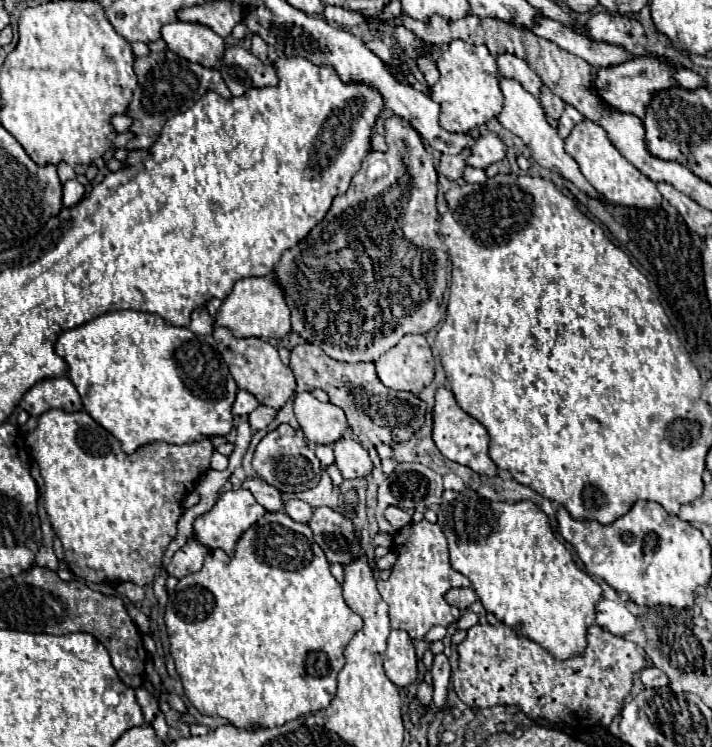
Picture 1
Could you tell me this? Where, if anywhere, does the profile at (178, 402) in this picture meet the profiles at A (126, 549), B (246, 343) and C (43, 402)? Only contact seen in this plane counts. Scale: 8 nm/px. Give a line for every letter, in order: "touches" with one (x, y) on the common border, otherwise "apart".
A: touches (142, 444)
B: touches (225, 362)
C: touches (76, 389)

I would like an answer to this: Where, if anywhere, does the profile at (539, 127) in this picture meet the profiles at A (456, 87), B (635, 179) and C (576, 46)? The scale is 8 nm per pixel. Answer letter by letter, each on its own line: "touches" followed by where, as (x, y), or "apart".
A: touches (502, 93)
B: touches (580, 170)
C: apart

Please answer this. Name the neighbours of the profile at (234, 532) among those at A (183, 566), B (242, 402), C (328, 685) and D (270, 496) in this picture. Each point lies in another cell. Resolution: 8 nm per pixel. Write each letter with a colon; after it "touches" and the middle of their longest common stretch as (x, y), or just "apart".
A: touches (200, 543)
B: apart
C: touches (237, 539)
D: touches (254, 498)

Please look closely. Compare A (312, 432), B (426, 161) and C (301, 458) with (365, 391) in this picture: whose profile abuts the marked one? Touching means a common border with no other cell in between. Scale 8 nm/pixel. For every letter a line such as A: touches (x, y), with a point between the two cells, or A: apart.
A: touches (343, 411)
B: touches (335, 358)
C: apart

